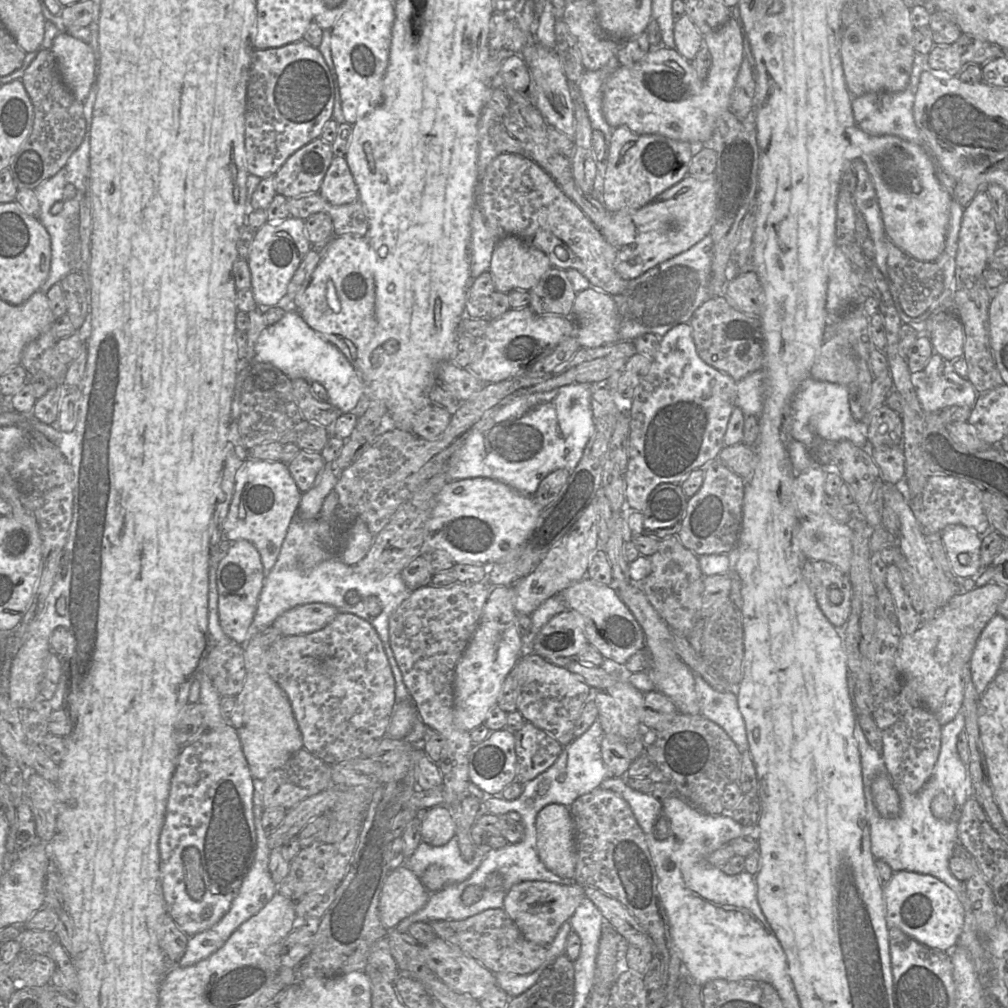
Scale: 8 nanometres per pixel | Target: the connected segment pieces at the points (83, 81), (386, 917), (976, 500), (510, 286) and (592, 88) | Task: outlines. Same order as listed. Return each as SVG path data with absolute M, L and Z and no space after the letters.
M60 31L50 49L64 85L80 102L88 96L93 84L94 54L82 41Z
M405 865L386 877L379 899L380 921L386 930L423 908L430 893Z
M931 476L922 495L909 500L910 507L924 533L941 533L948 525L962 525L983 536L991 528L982 506L983 490L975 484L952 476Z
M513 235L498 239L490 272L495 290L509 293L529 291L552 265L548 257L529 242Z
M615 56L597 71L584 70L577 84L591 127L593 130L599 130L603 133L608 148L613 128L606 122L603 115L602 93L606 80L619 66L618 58Z

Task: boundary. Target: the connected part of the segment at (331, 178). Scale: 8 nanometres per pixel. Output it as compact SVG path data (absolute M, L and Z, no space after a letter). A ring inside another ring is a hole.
M334 156L319 193L332 205L349 204L359 198L357 185L345 157Z

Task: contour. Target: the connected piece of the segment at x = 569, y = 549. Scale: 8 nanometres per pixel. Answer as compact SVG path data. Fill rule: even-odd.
M595 496L582 516L548 551L535 569L513 585L515 590L514 607L517 613L530 616L546 599L586 577L590 560L599 548L598 524L598 502Z

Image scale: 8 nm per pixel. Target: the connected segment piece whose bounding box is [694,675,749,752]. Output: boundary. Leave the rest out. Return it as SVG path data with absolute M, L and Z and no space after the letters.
M694 675L700 714L720 726L741 752L749 750L746 727L734 690L720 692Z

